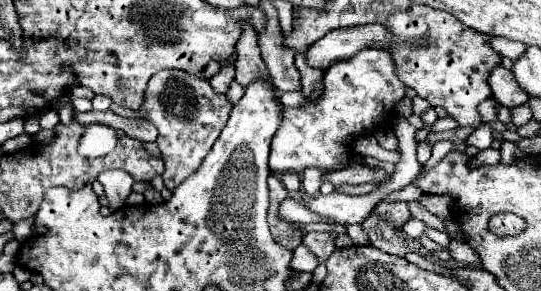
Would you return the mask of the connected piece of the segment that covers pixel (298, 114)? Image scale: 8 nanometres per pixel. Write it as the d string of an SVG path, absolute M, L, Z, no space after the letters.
M365 48L351 60L337 60L325 70L325 90L319 102L305 108L285 108L283 122L271 142L269 168L273 172L303 174L307 166L341 168L351 158L351 144L367 132L379 130L395 102L405 96L405 84L397 80L393 58L387 50Z

